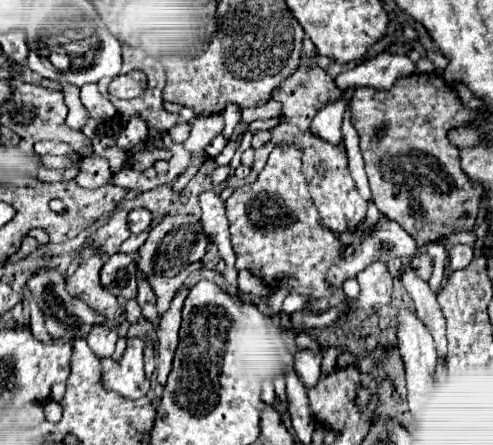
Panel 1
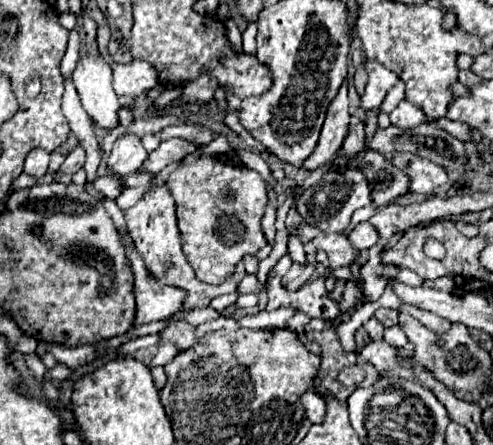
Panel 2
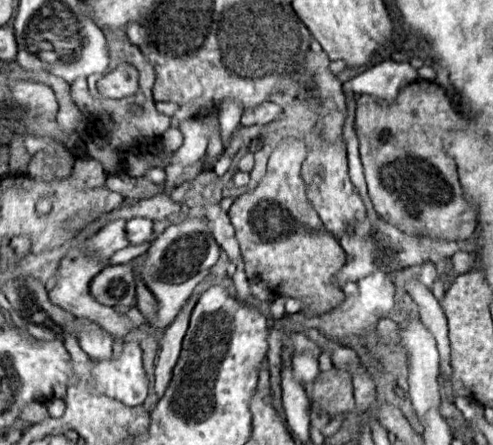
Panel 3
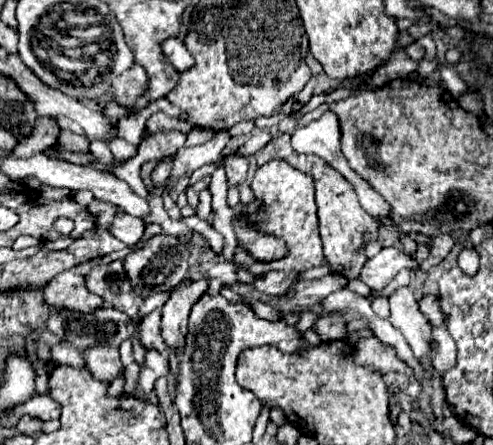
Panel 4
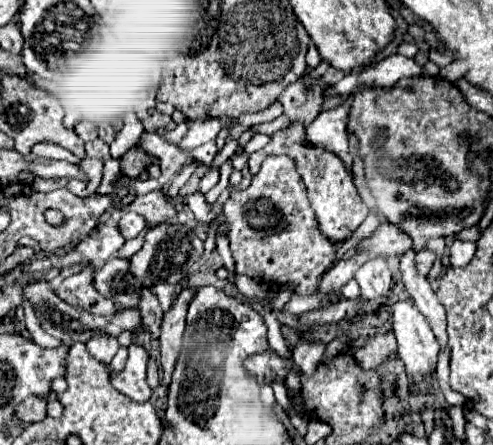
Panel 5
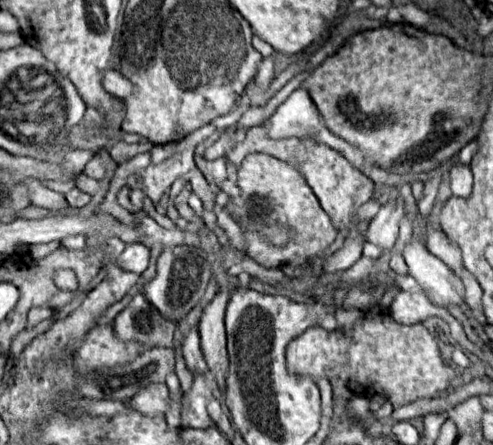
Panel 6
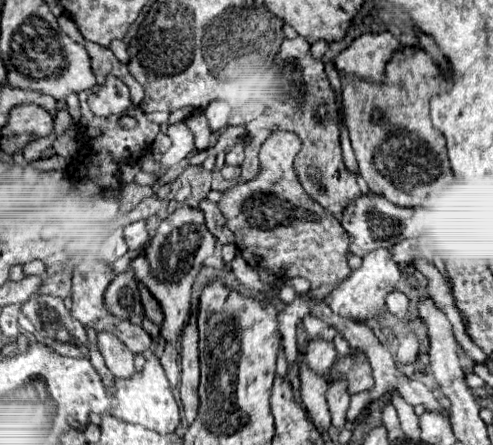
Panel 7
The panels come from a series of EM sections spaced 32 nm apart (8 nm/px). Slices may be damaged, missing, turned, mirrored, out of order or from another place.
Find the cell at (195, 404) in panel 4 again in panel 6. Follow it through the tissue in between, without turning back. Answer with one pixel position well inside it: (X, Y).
(276, 414)

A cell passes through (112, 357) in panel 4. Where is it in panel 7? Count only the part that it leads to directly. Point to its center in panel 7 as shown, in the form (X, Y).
(119, 359)

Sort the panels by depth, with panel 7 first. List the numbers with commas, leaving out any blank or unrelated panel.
7, 3, 1, 5, 2, 6, 4

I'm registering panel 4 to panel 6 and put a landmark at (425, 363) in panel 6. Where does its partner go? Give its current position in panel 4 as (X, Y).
(366, 414)

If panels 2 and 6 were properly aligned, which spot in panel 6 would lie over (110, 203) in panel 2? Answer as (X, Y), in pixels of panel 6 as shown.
(378, 177)

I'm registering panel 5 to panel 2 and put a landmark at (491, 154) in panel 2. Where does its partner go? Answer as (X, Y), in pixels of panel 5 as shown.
(13, 323)

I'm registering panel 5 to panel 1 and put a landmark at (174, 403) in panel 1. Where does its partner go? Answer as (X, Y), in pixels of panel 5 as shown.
(177, 410)

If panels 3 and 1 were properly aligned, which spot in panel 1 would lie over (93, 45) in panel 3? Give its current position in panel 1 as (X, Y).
(105, 49)

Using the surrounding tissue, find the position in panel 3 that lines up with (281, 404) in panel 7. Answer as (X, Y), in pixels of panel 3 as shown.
(260, 407)

